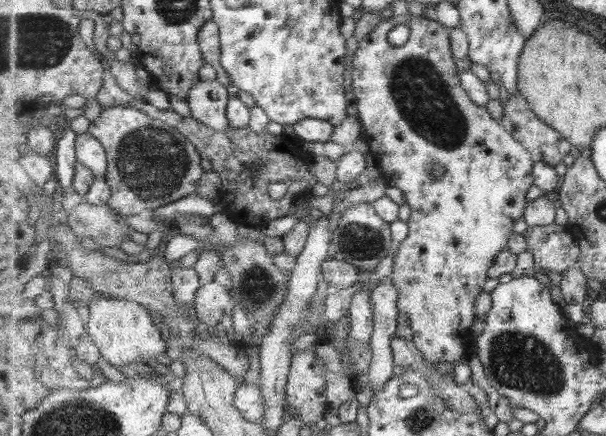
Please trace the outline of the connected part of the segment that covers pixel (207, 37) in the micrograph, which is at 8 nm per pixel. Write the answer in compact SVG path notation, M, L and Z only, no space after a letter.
M213 19L207 21L199 31L199 44L203 51L203 58L216 71L217 80L225 86L233 83L231 76L221 63L221 31L219 24Z

